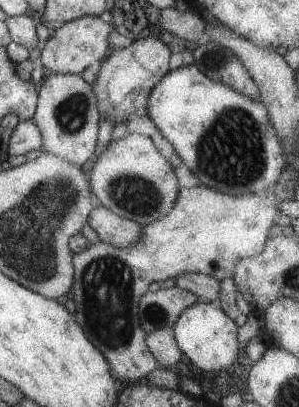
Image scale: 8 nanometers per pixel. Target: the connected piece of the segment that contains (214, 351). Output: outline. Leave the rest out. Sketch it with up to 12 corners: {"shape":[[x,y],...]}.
{"shape":[[197,301],[172,328],[202,371],[239,359],[239,326],[217,302]]}

